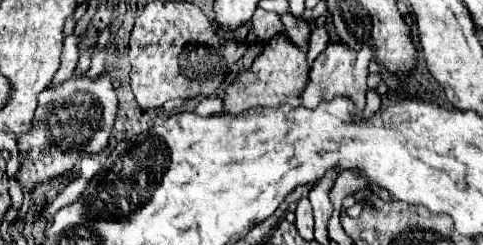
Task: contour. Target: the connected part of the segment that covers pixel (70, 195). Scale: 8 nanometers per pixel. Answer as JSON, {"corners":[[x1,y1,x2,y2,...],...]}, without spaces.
{"corners":[[77,177,75,181,71,181,71,183,57,195,57,199,47,207,47,211,45,211,47,221,51,221,51,217,53,217,61,207,65,207,65,205,77,201,77,199,81,197,81,193,83,193,85,187,87,187,87,181,85,181,83,177]]}

